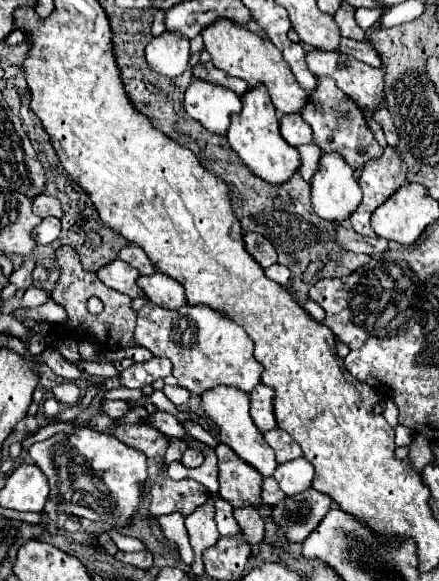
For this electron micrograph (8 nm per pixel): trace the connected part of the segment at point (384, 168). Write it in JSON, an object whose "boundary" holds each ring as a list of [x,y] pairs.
{"boundary":[[[392,146],[384,148],[384,156],[380,156],[374,164],[366,164],[366,170],[360,174],[360,190],[362,204],[358,212],[350,216],[352,228],[362,236],[376,236],[370,226],[372,212],[386,202],[402,184],[406,182],[406,166],[400,158],[400,152]]]}

